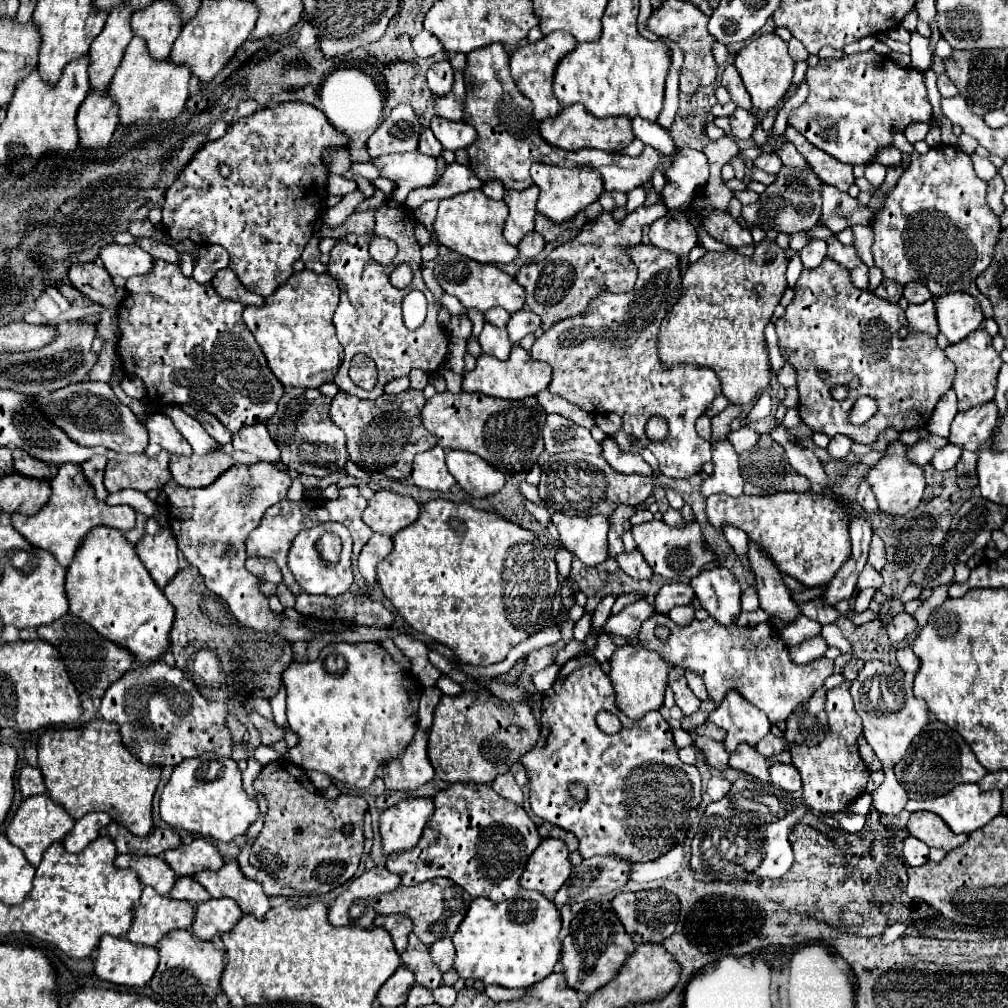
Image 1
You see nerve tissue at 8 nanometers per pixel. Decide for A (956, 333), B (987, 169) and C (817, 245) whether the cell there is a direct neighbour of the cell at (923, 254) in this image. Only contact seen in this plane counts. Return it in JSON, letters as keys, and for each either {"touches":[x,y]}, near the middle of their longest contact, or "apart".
{"A":{"touches":[969,294]},"B":{"touches":[975,171]},"C":"apart"}

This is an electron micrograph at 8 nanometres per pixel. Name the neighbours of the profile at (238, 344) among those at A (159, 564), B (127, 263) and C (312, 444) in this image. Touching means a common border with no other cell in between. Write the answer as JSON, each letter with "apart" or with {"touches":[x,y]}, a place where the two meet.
{"A":"apart","B":{"touches":[144,274]},"C":{"touches":[277,405]}}

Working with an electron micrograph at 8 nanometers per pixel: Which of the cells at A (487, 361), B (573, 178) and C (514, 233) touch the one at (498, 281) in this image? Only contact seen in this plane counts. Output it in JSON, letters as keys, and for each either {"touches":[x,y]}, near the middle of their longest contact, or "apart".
{"A":"apart","B":"apart","C":"apart"}

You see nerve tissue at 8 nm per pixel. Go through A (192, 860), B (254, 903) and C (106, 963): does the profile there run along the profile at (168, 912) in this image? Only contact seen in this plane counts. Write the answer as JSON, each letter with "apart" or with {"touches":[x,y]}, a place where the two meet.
{"A":"apart","B":"apart","C":{"touches":[139,944]}}

